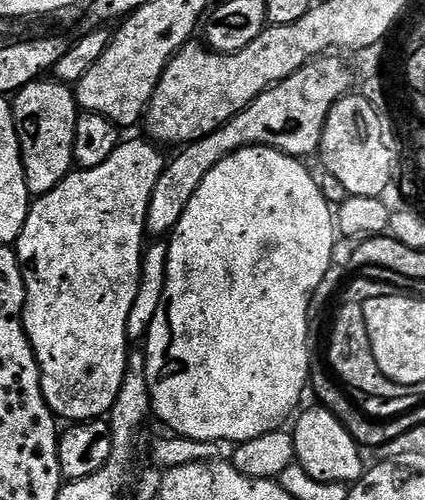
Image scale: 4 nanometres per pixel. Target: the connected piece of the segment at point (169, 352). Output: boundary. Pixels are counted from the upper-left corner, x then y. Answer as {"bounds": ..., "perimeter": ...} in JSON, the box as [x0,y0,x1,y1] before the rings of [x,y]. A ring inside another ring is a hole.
{"bounds":[144,147,336,445],"perimeter":[[[245,147],[236,153],[232,153],[228,157],[221,159],[212,169],[212,173],[208,173],[208,177],[204,177],[204,181],[200,181],[200,189],[196,189],[196,193],[192,197],[192,201],[188,201],[188,209],[184,209],[184,217],[180,217],[180,221],[174,227],[168,236],[170,248],[168,249],[168,265],[166,266],[166,284],[164,285],[164,297],[160,297],[160,309],[156,309],[156,317],[152,317],[152,325],[150,332],[146,334],[144,340],[144,350],[146,352],[146,371],[148,393],[150,394],[150,410],[153,418],[158,418],[166,427],[171,427],[175,436],[182,436],[198,442],[216,442],[219,444],[230,443],[229,445],[237,445],[239,443],[247,443],[256,437],[264,437],[264,433],[272,433],[279,430],[283,426],[282,423],[286,418],[289,420],[295,414],[294,406],[302,399],[302,394],[307,394],[308,384],[310,382],[310,365],[312,362],[312,354],[310,355],[310,302],[314,299],[314,294],[318,291],[318,286],[326,279],[326,274],[330,271],[330,262],[334,259],[334,235],[336,236],[336,215],[332,210],[332,205],[324,197],[324,193],[320,193],[320,189],[316,189],[316,181],[314,180],[311,168],[305,167],[301,158],[285,155],[271,147]]]}

